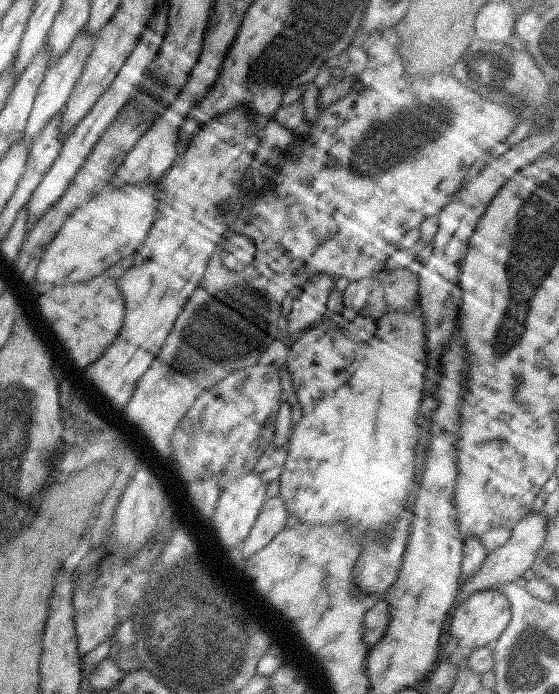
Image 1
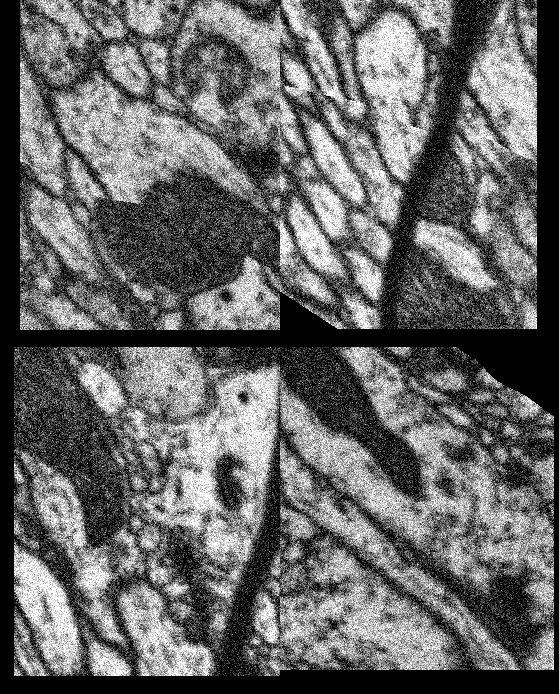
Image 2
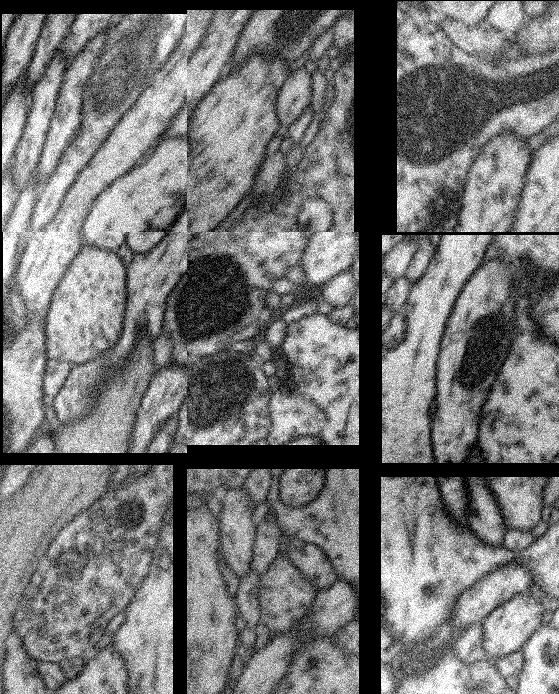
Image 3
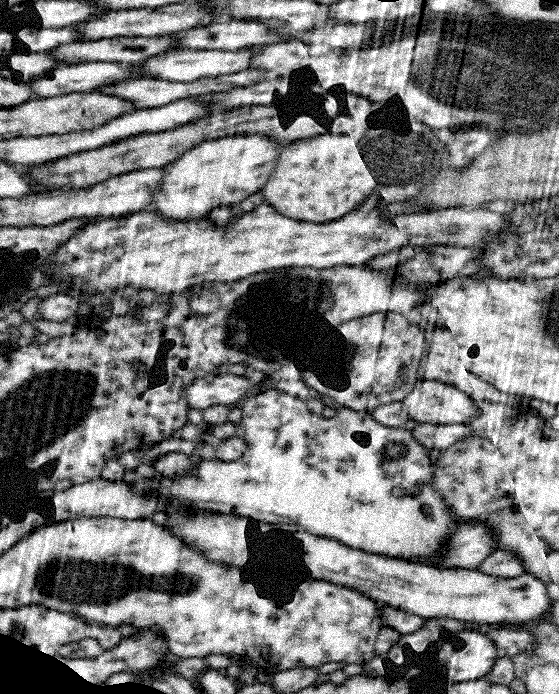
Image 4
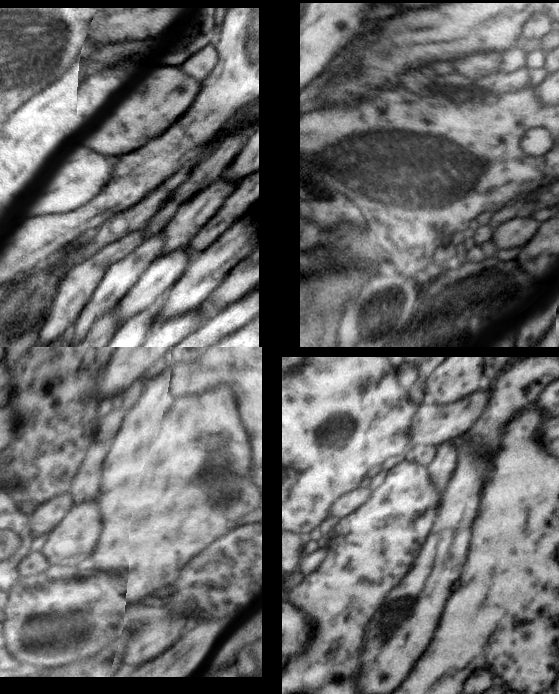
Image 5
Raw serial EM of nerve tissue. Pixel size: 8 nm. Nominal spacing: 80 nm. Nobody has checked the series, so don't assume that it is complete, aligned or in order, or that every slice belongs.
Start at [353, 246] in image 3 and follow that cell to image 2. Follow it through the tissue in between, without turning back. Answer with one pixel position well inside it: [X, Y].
[262, 617]

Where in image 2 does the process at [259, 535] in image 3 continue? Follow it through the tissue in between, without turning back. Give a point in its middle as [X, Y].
[154, 55]

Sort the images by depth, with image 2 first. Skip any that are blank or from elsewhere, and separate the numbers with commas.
2, 1, 4, 5, 3

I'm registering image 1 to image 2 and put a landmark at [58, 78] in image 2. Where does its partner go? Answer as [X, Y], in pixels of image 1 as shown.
[197, 443]

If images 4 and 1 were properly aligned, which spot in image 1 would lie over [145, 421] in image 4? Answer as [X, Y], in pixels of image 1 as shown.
[366, 239]

